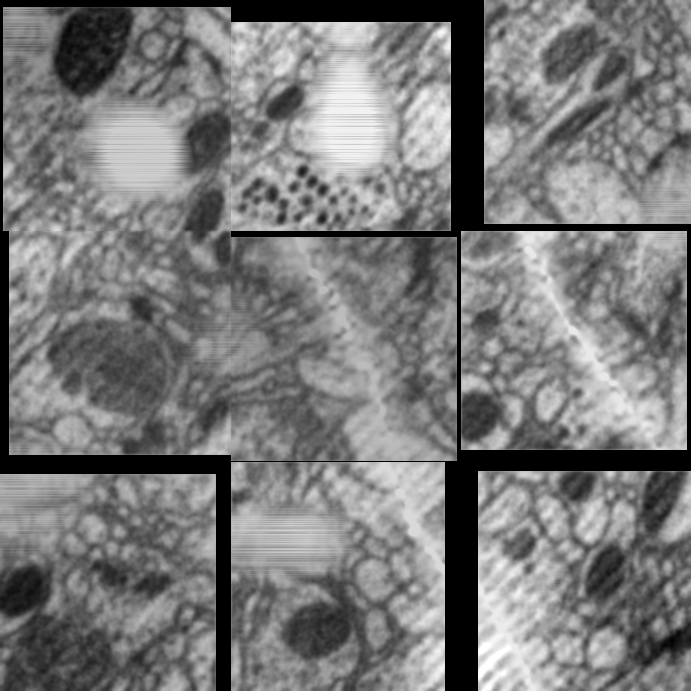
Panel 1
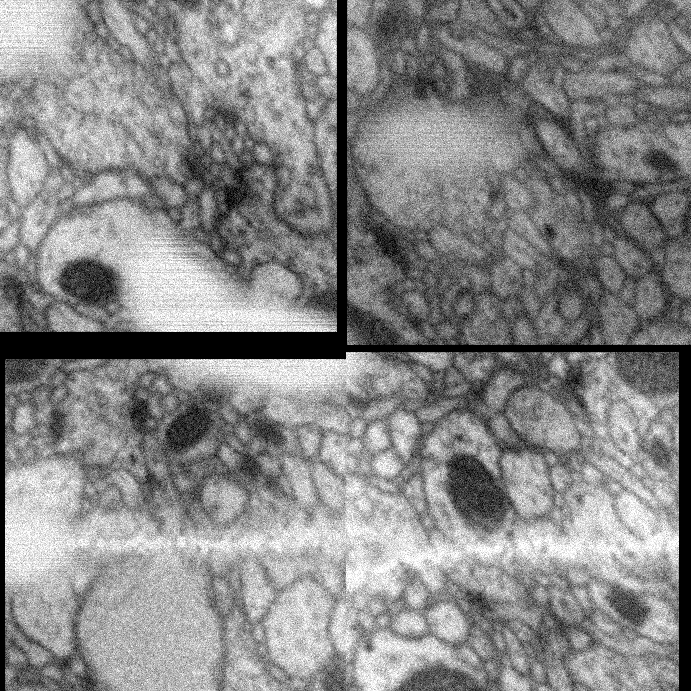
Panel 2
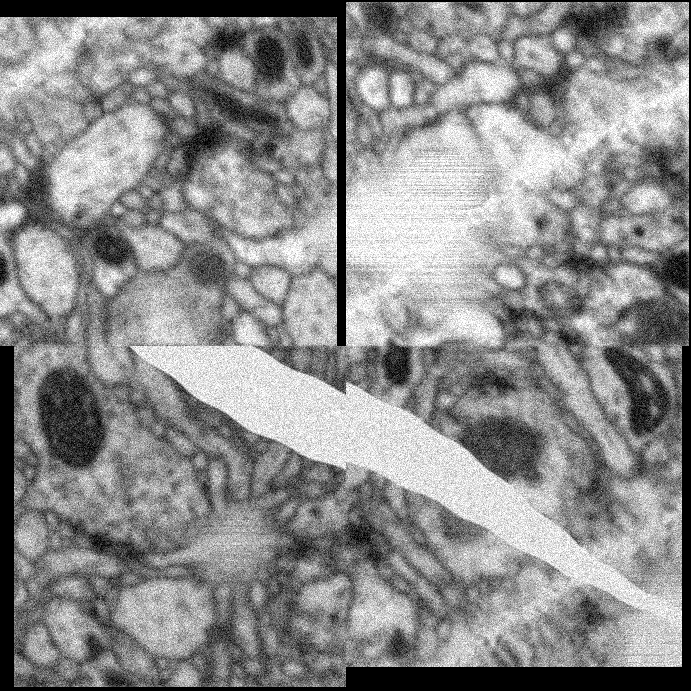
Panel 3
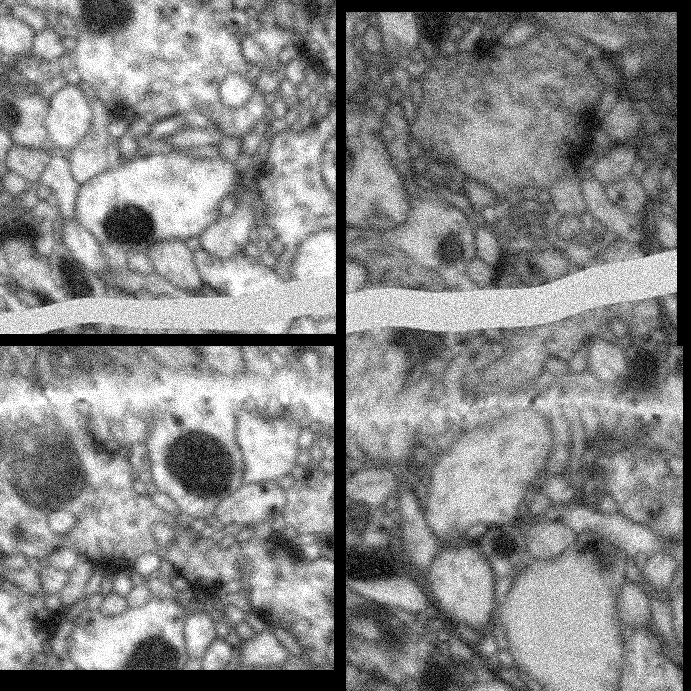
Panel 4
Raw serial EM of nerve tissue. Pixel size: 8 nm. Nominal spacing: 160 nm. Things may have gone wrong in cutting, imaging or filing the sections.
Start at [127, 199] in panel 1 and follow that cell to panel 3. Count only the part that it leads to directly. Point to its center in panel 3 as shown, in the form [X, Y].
[75, 561]

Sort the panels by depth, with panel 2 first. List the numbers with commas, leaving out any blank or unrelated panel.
2, 4, 3, 1

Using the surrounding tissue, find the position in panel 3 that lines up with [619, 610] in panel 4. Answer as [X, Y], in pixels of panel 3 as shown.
[224, 325]

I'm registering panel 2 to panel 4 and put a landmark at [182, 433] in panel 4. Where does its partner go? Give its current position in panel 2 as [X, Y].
[445, 451]

